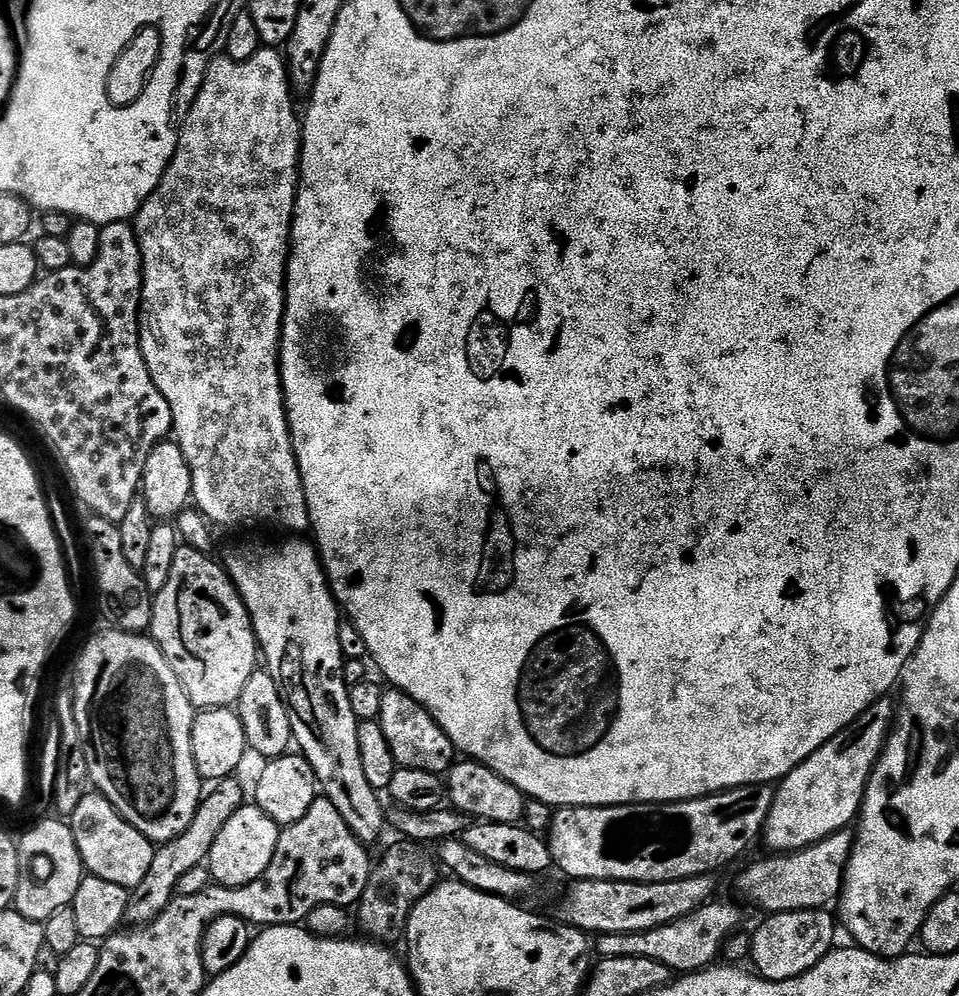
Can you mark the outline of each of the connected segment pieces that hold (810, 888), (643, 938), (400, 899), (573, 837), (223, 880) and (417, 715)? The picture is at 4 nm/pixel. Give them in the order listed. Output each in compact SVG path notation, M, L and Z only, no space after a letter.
M851 831L835 832L822 842L811 844L798 852L769 855L769 860L760 860L752 864L736 880L740 891L739 899L745 905L753 904L760 914L777 916L783 912L801 912L802 910L821 910L835 901L844 886L844 871L852 853L854 836Z
M709 902L694 910L686 918L678 918L666 926L645 932L609 932L595 941L594 948L604 958L652 958L673 974L703 972L721 959L724 943L741 927L739 903Z
M416 842L392 844L384 852L384 857L373 867L366 890L355 905L354 916L369 941L385 946L395 945L395 940L405 935L408 915L412 908L438 883L435 859L428 857L427 847Z
M748 784L745 788L729 788L726 792L718 792L715 796L701 796L698 800L681 800L675 804L614 804L611 806L605 806L603 808L590 808L587 806L560 806L555 809L552 825L548 827L546 833L546 841L548 843L548 850L552 855L552 863L558 869L561 868L566 875L569 876L569 881L575 882L577 880L621 880L622 882L642 882L643 884L653 884L654 882L674 882L675 880L681 880L682 878L694 878L695 876L706 876L709 874L716 874L719 868L727 866L731 860L736 860L752 843L757 843L758 837L764 831L764 823L766 818L770 814L770 806L772 805L772 797L774 795L774 788L772 784Z
M245 803L236 811L234 818L226 822L222 834L218 834L214 846L208 851L206 867L211 879L227 888L241 888L254 882L254 878L258 878L270 866L281 831L281 825L275 824L255 803Z
M385 691L379 721L382 734L386 734L386 742L390 742L390 750L399 767L444 774L457 759L458 749L452 739L442 730L442 726L438 726L436 719L417 700L410 698L405 692Z

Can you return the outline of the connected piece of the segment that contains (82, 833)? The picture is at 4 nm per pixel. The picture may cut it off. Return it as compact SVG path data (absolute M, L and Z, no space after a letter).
M95 790L89 791L82 802L78 802L78 810L74 810L70 823L84 867L91 875L106 878L106 882L114 882L129 890L144 881L152 868L153 841L127 824L106 797Z

